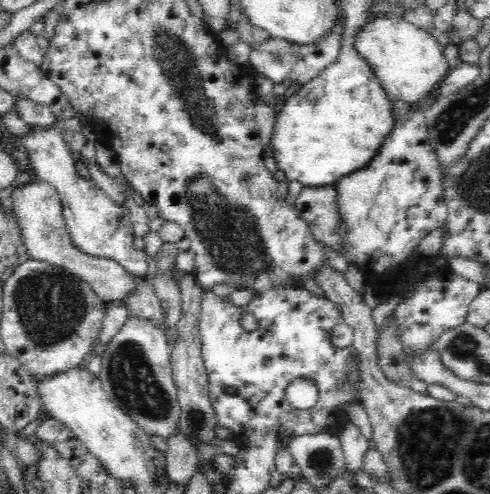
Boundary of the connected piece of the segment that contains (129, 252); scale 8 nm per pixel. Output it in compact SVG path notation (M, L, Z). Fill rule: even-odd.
M34 128L30 136L20 138L21 145L27 150L32 168L38 180L49 182L60 195L63 217L68 236L74 248L88 257L98 257L119 262L135 278L146 279L148 259L146 251L134 247L134 233L130 213L123 205L118 206L96 186L93 179L82 178L76 173L74 156L64 143L60 130L49 131Z

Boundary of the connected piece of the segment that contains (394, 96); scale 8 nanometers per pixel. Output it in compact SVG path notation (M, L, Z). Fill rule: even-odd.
M388 13L376 18L374 22L370 22L366 26L366 30L362 30L362 34L358 34L356 43L358 54L366 59L366 63L370 64L374 75L379 78L382 88L392 102L406 103L410 108L428 108L438 100L441 82L450 72L450 68L444 58L442 46L429 33L414 24L409 24L403 15Z

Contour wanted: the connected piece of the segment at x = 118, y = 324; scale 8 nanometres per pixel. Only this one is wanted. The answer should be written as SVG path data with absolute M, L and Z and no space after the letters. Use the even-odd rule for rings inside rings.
M106 301L103 304L104 316L102 319L101 331L99 332L98 342L93 348L92 355L102 356L109 345L119 334L119 330L130 318L129 310L123 301Z

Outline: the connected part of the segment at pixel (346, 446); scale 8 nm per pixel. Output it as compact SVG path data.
M348 421L338 435L346 460L346 469L355 475L358 470L363 470L363 456L368 450L369 440L362 435L358 426Z

